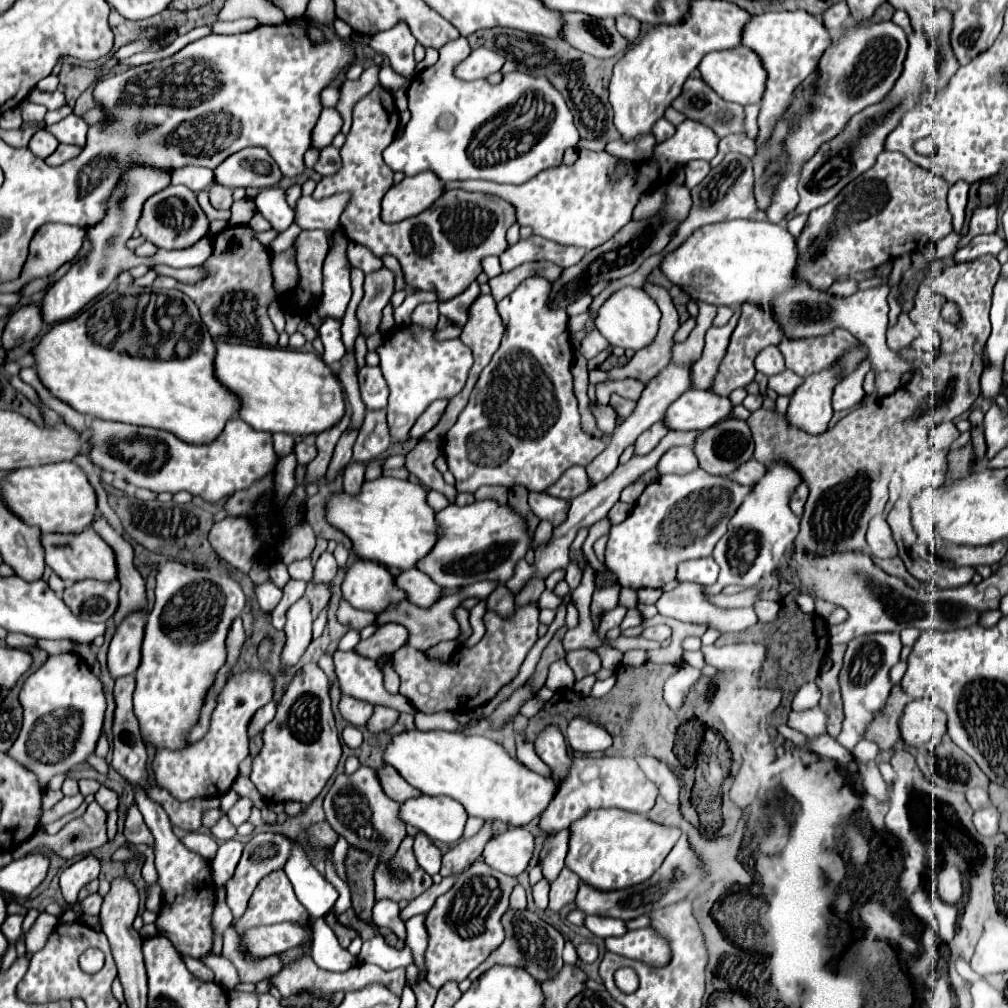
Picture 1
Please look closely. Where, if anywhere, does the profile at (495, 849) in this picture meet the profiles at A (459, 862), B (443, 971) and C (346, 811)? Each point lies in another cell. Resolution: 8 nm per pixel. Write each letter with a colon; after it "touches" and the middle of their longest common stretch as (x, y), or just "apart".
A: touches (485, 844)
B: touches (499, 870)
C: apart

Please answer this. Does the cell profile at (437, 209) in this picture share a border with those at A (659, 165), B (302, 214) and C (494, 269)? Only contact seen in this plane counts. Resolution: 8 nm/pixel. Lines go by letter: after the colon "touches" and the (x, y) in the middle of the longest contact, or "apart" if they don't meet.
A: touches (487, 193)
B: touches (330, 196)
C: touches (485, 257)

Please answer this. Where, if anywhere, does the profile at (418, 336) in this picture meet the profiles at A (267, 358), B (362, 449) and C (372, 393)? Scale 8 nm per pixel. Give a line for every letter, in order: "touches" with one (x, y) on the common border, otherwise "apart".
A: apart
B: touches (388, 426)
C: touches (387, 384)

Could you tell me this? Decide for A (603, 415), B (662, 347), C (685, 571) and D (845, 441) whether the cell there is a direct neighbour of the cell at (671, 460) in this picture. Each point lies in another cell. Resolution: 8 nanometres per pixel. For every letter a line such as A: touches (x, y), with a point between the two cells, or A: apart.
A: apart
B: apart
C: apart
D: touches (696, 456)

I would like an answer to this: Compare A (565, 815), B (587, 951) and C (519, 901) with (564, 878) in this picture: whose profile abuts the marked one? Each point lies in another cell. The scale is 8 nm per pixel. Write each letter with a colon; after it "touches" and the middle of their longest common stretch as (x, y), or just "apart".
A: apart
B: apart
C: apart

